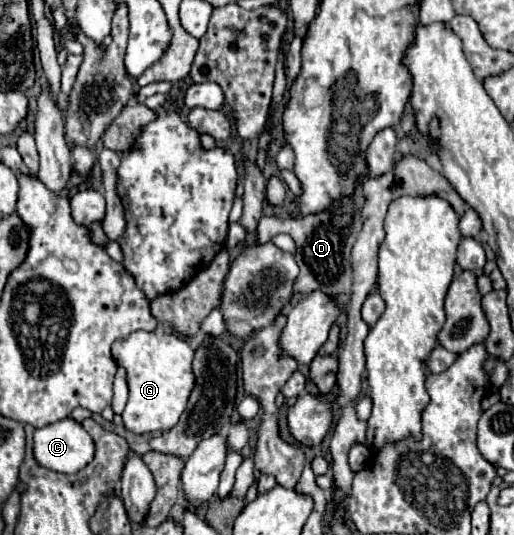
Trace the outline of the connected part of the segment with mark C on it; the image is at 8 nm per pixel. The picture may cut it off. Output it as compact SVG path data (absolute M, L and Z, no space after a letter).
M67 417L37 429L33 451L43 467L57 473L75 473L93 459L95 443L79 421Z

